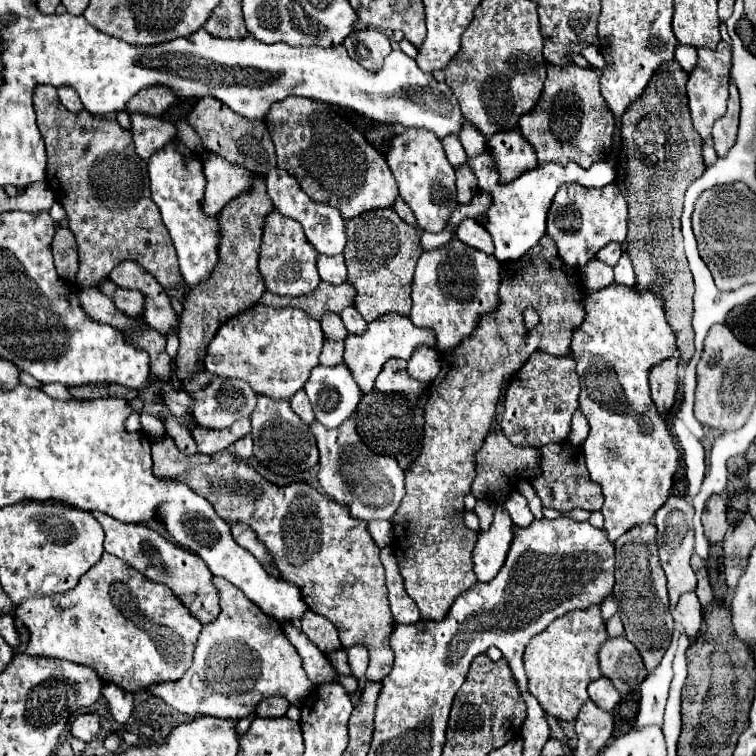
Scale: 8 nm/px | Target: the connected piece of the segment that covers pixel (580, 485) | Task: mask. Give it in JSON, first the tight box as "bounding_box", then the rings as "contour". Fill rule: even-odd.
{"bounding_box":[532,442,602,512],"contour":[[[570,442],[546,444],[542,448],[540,468],[542,474],[532,480],[532,486],[536,488],[542,506],[554,508],[558,512],[570,512],[574,508],[582,508],[588,512],[602,510],[602,488],[598,488],[598,484],[594,484],[586,472],[586,464],[582,460],[582,446],[574,446]]]}

